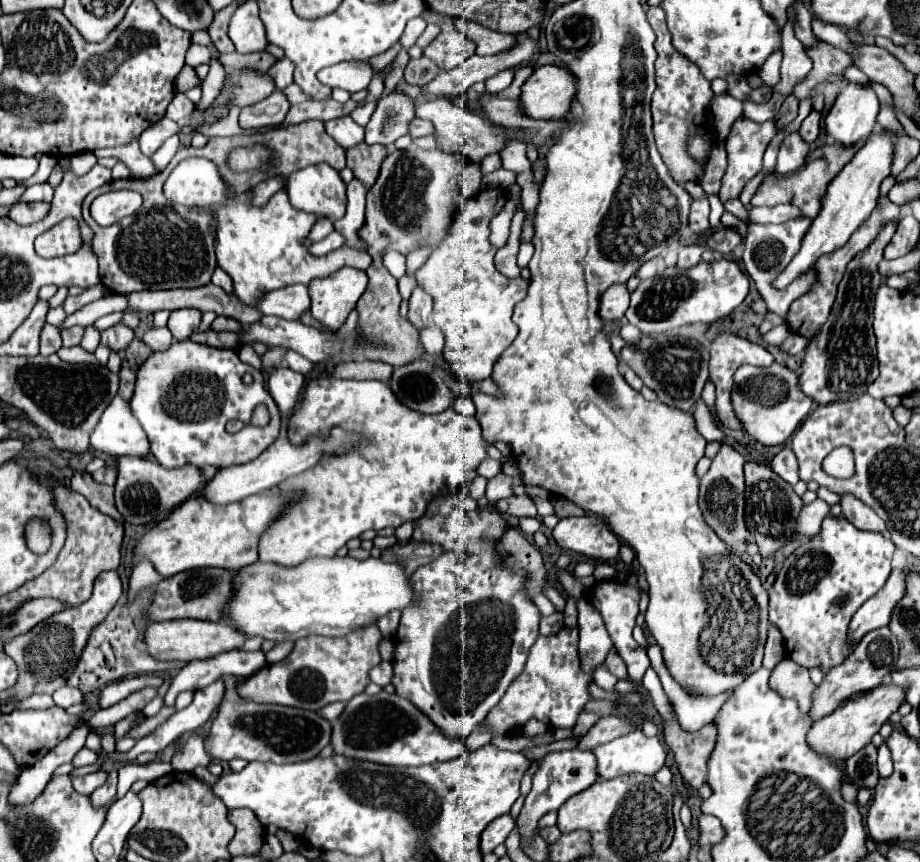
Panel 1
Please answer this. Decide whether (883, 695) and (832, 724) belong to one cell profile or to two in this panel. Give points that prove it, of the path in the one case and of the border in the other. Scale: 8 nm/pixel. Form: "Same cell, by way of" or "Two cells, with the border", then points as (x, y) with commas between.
Same cell, by way of (858, 716)

